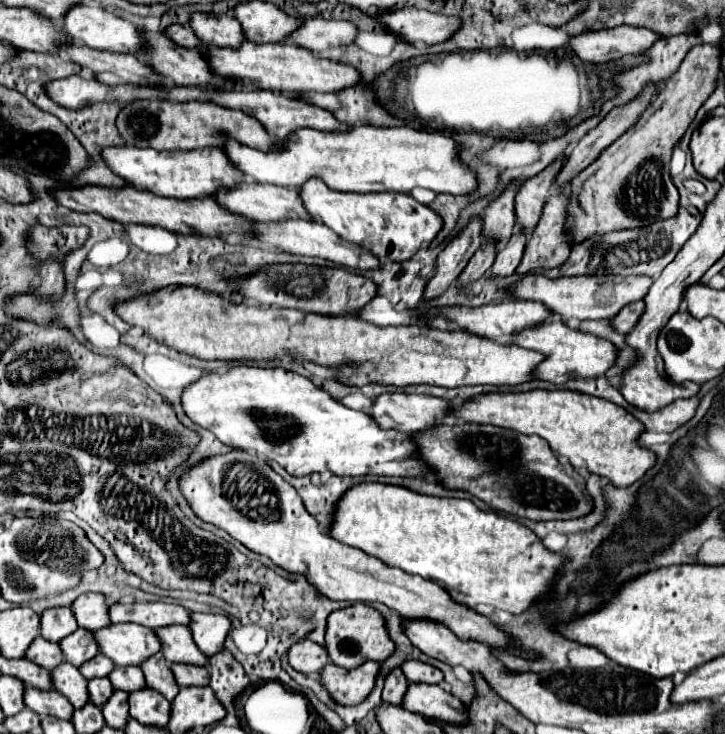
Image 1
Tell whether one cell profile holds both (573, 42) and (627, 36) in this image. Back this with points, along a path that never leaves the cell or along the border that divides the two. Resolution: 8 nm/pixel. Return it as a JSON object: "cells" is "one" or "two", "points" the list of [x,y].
{"cells":"one","points":[[600,40]]}

